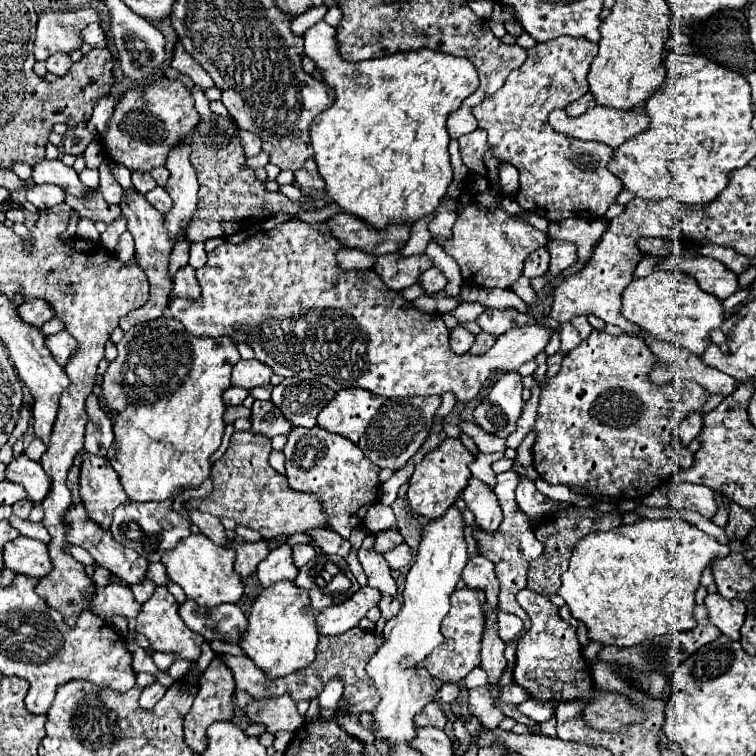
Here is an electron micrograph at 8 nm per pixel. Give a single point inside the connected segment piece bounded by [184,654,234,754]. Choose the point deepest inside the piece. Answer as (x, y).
(213, 702)

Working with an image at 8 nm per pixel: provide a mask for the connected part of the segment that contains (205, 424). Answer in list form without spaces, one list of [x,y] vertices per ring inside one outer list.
[[[160,316],[130,328],[116,350],[118,356],[110,362],[102,380],[102,398],[112,416],[114,444],[118,446],[110,464],[118,472],[128,500],[162,502],[172,498],[178,488],[198,488],[210,476],[210,458],[218,450],[226,426],[222,420],[224,404],[218,404],[218,400],[230,386],[232,366],[241,360],[234,340],[228,336],[196,338],[180,322]]]

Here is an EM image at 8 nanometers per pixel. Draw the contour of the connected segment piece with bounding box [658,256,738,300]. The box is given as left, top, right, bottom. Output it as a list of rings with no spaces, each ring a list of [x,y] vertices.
[[[670,256],[666,262],[660,262],[658,268],[676,270],[676,272],[694,276],[698,280],[698,286],[704,292],[714,294],[720,300],[726,300],[728,296],[732,296],[738,290],[738,274],[724,268],[724,264],[720,264],[718,260],[712,260],[712,258]]]

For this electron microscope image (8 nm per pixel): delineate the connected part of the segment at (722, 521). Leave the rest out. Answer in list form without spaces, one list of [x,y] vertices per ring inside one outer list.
[[[715,492],[715,499],[717,502],[718,510],[716,512],[716,516],[714,516],[712,520],[714,520],[714,522],[716,522],[718,526],[720,526],[721,528],[724,528],[728,520],[728,510],[725,508],[722,501],[722,496],[719,492]]]

